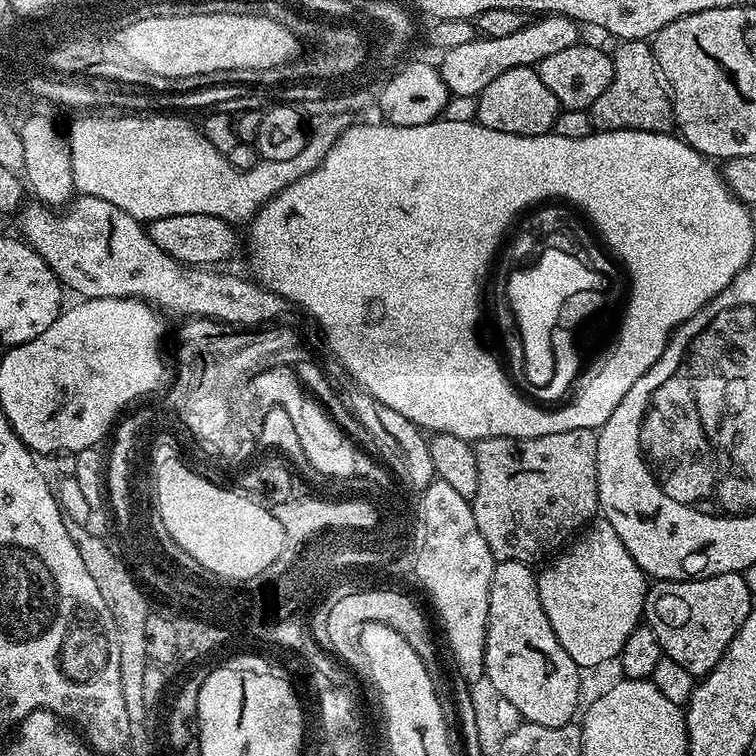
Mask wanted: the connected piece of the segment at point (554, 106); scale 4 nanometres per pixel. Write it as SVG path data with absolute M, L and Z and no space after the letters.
M535 67L506 70L506 74L498 74L490 86L486 86L475 97L475 119L490 130L498 130L515 136L547 136L552 132L554 122L561 112L558 98L550 94Z

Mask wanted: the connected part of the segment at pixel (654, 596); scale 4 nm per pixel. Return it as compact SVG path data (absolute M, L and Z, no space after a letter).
M727 572L691 580L655 581L644 600L643 619L661 644L663 655L686 666L692 676L703 678L722 658L752 611L754 598L746 590L743 575Z

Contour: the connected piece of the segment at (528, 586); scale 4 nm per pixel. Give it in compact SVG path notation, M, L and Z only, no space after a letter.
M501 560L497 563L492 581L490 582L490 610L488 611L488 629L486 630L486 646L484 647L484 676L494 684L498 694L502 698L506 698L518 710L521 721L537 724L538 726L562 726L563 724L573 723L576 707L580 704L580 676L581 669L570 658L570 654L566 654L566 650L562 650L562 642L558 642L558 638L554 634L554 626L550 626L550 618L546 618L546 610L542 610L542 598L538 598L538 586L536 585L537 573L531 567L522 562L514 562L513 560Z

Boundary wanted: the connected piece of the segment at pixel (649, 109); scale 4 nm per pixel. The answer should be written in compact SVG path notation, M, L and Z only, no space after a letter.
M621 40L611 57L614 66L614 78L610 86L602 93L602 98L594 102L590 109L593 129L602 132L621 132L622 129L631 132L667 132L671 133L674 128L674 117L672 114L672 97L668 95L664 77L660 75L660 67L652 53L652 46L648 40Z

